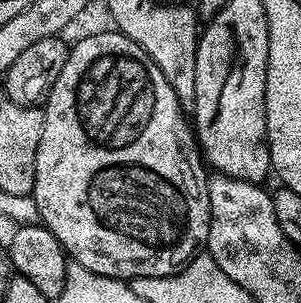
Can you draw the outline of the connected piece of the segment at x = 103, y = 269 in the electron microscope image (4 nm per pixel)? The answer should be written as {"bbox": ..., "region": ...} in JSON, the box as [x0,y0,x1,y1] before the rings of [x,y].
{"bbox":[32,29,210,281],"region":[[[117,29],[109,30],[98,31],[95,35],[86,35],[78,44],[75,42],[71,46],[68,61],[64,61],[64,69],[60,69],[60,77],[56,77],[50,94],[44,100],[46,116],[44,129],[40,133],[40,145],[36,149],[36,181],[32,202],[38,210],[37,218],[42,226],[47,227],[54,234],[56,241],[60,241],[67,256],[84,269],[97,275],[123,281],[140,277],[168,277],[181,271],[196,253],[205,248],[210,228],[210,202],[206,188],[208,171],[204,166],[196,136],[188,122],[187,112],[176,97],[168,77],[160,73],[156,61],[152,61],[152,57],[148,57],[148,53],[144,53],[144,49],[136,45],[136,41],[132,41]]]}

